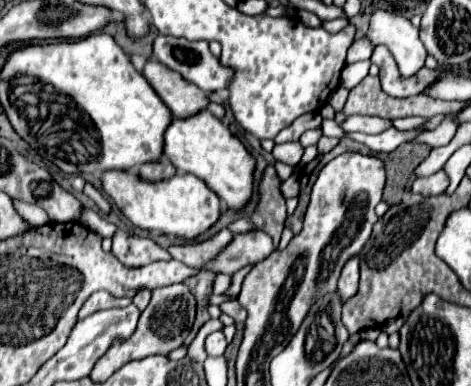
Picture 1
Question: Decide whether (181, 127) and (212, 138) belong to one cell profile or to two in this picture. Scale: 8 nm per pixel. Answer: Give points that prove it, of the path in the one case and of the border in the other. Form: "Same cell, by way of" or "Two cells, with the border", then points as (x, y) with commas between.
Same cell, by way of (197, 127)

